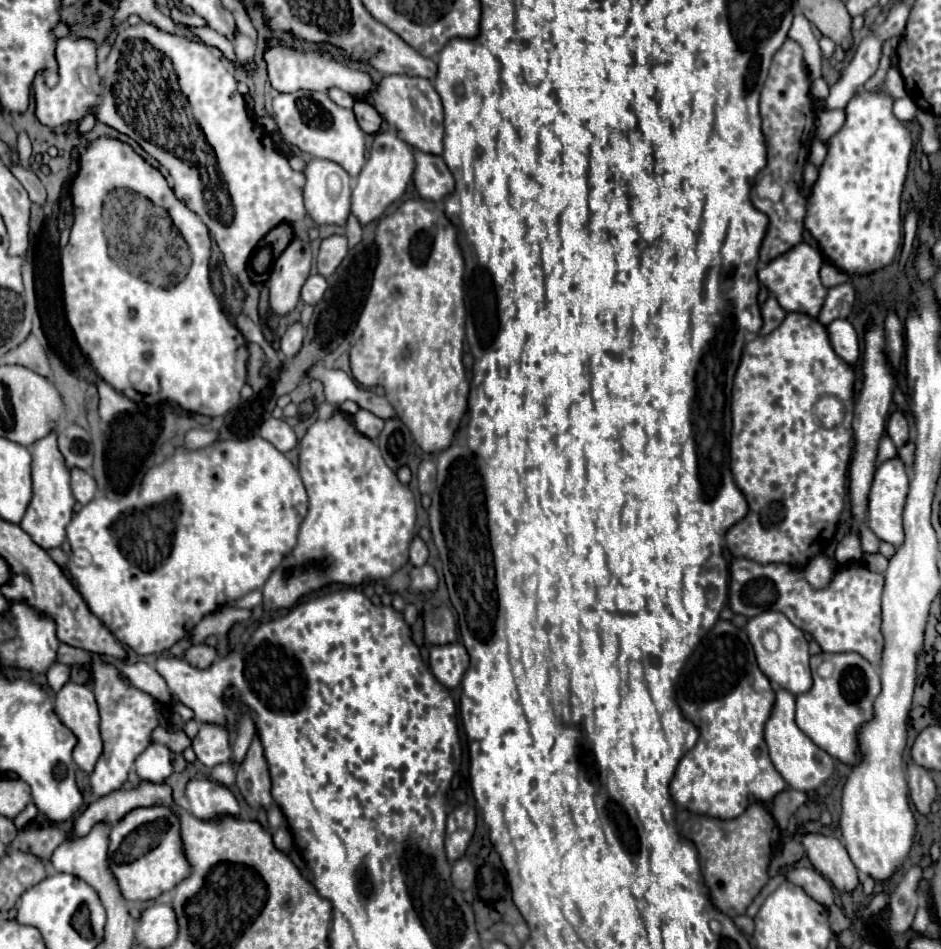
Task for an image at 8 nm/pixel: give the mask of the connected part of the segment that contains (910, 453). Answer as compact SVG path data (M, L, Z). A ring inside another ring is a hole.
M909 440L897 454L899 454L899 460L903 460L903 464L907 468L911 468L911 464L915 460L915 444L913 444L913 440Z

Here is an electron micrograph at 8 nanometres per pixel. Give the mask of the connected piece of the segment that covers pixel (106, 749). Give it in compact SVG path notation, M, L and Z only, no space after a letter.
M103 654L91 656L91 666L87 670L91 674L91 688L99 704L103 738L103 754L95 764L95 770L91 772L91 790L95 796L105 796L113 790L119 790L127 782L127 774L133 768L135 758L151 744L151 732L161 726L161 718L163 726L169 728L171 724L167 716L167 706L161 706L151 694L133 686L129 678L123 676L111 662L105 662L107 658Z

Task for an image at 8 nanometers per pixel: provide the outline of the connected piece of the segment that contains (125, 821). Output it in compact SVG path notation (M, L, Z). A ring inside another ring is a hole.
M161 802L149 808L135 808L111 826L109 856L111 870L127 900L155 900L161 892L175 888L191 874L191 864L183 852L179 814ZM145 824L147 838L143 838ZM135 846L139 846L139 850Z

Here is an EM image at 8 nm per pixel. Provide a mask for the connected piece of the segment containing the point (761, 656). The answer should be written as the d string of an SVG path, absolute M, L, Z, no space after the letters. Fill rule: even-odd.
M767 610L767 612L759 614L759 616L753 616L747 622L747 634L749 634L749 640L751 640L753 648L755 648L755 656L757 656L759 668L763 670L763 674L775 686L779 686L779 688L783 688L783 690L787 690L787 692L791 692L795 696L797 694L803 694L803 692L807 692L811 688L808 642L805 639L804 633L797 626L793 626L787 620L787 616L783 616L781 612L771 612L771 610ZM767 630L777 632L777 636L779 636L779 650L777 652L767 652L763 648L763 644L761 644L761 636Z

